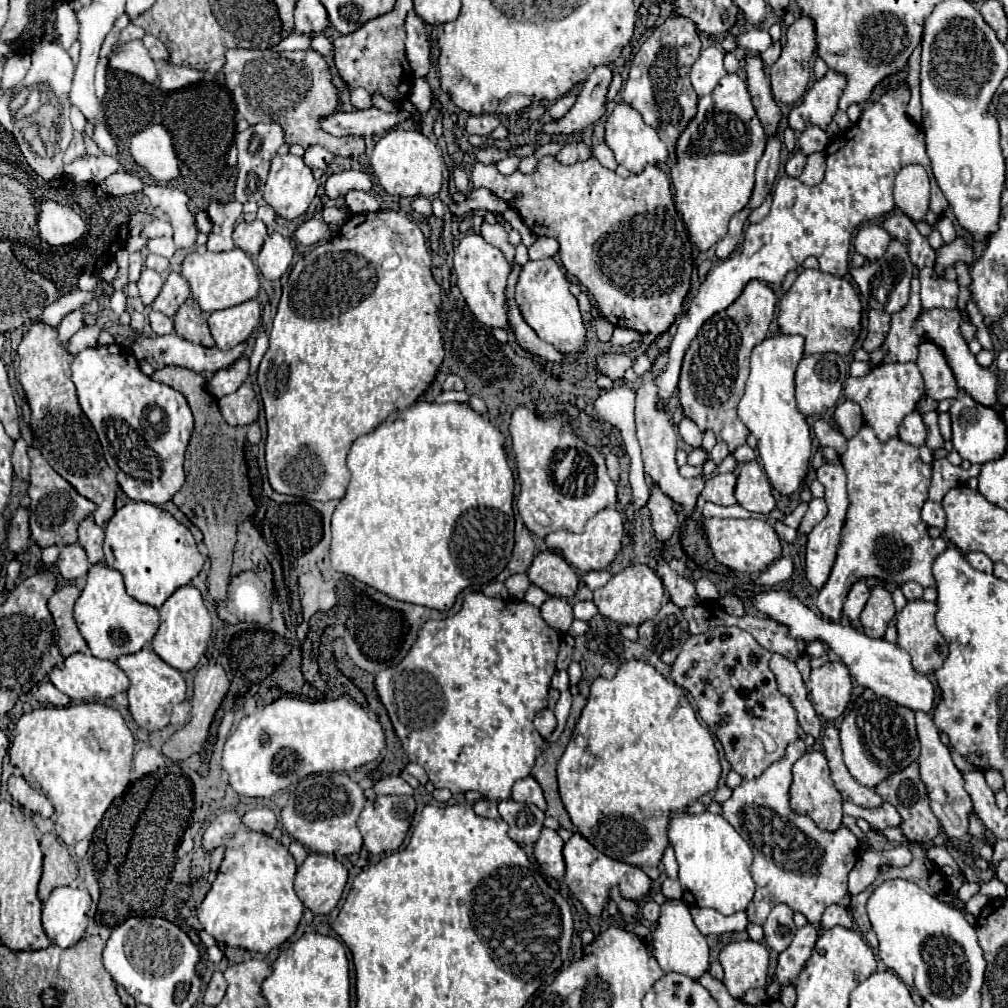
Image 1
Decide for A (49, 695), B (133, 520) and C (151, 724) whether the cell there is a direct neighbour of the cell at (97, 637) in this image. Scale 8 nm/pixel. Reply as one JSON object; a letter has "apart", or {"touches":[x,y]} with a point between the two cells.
{"A":"apart","B":{"touches":[125,588]},"C":{"touches":[132,653]}}

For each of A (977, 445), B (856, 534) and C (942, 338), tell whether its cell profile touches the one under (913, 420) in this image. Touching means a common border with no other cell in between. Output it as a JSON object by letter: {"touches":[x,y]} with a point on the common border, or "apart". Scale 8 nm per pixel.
{"A":"apart","B":{"touches":[906,441]},"C":"apart"}

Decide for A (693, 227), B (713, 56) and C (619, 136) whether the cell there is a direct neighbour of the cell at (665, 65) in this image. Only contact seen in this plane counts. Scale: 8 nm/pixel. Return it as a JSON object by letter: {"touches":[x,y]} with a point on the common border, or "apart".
{"A":{"touches":[683,130]},"B":{"touches":[689,76]},"C":{"touches":[649,125]}}

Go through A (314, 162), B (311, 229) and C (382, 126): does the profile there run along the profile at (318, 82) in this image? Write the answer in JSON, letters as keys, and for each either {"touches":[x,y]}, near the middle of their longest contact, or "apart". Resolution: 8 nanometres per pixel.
{"A":{"touches":[323,147]},"B":"apart","C":{"touches":[331,133]}}

